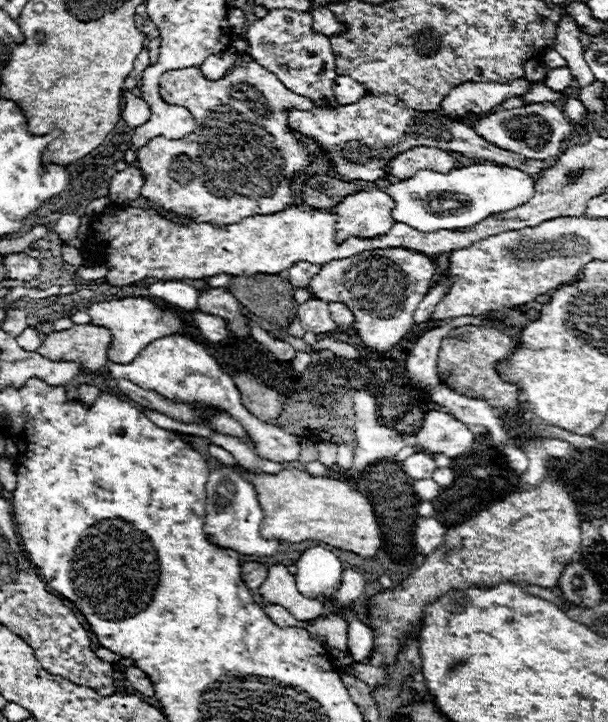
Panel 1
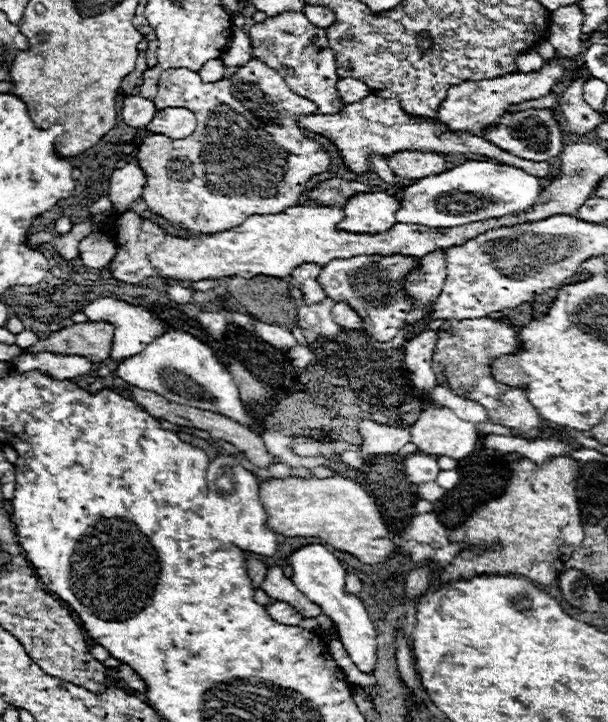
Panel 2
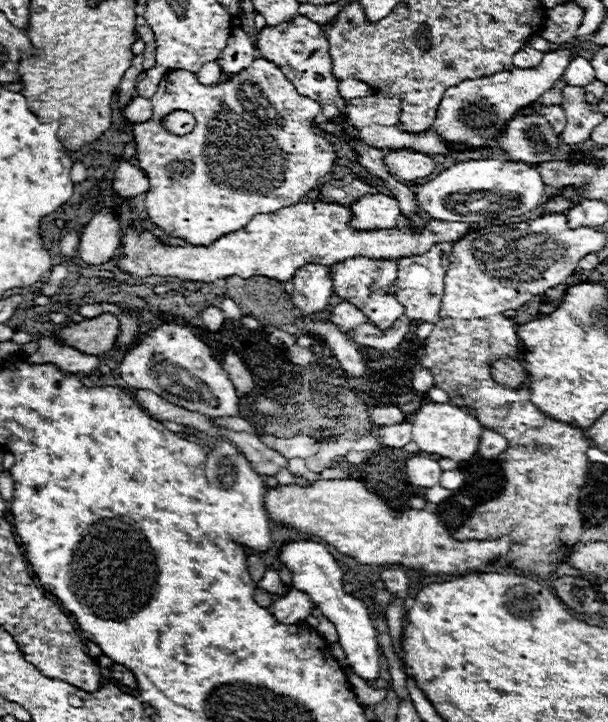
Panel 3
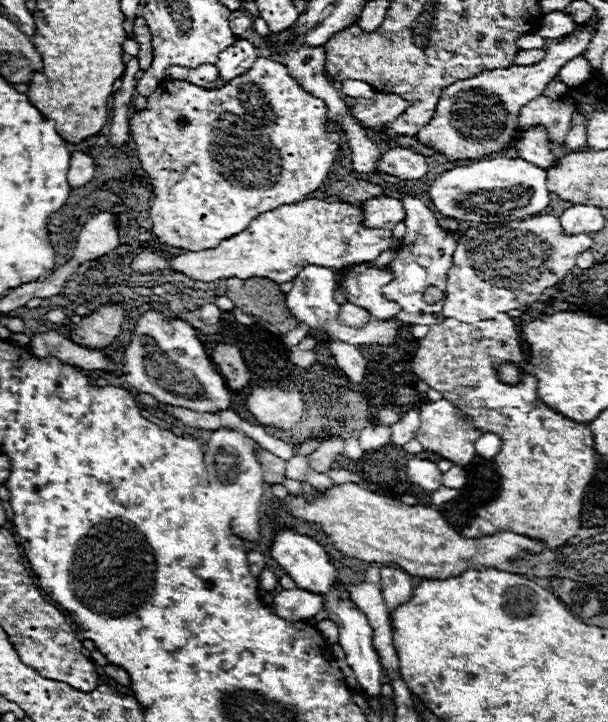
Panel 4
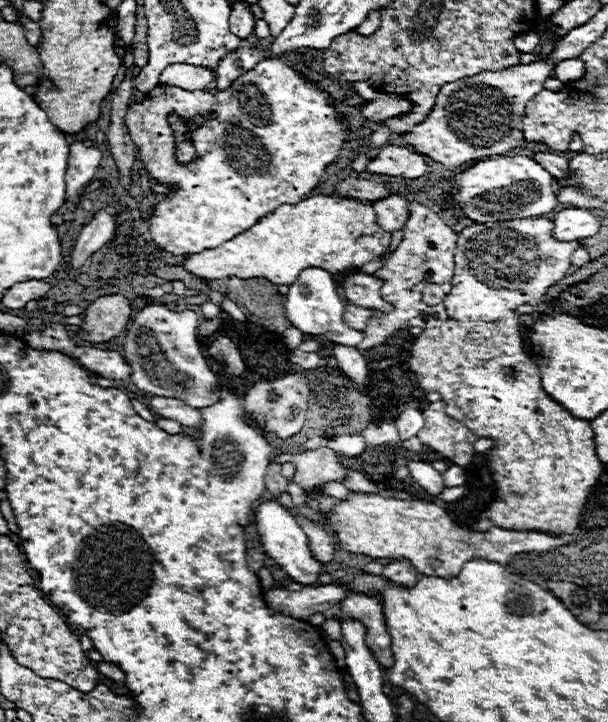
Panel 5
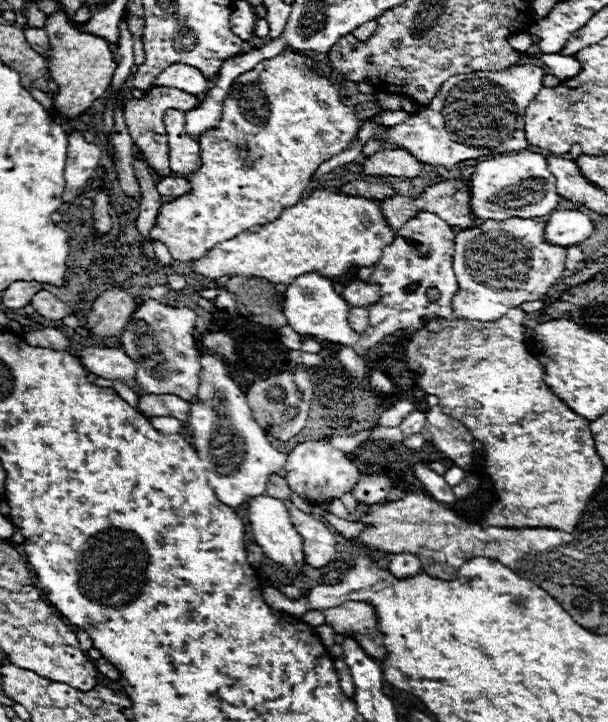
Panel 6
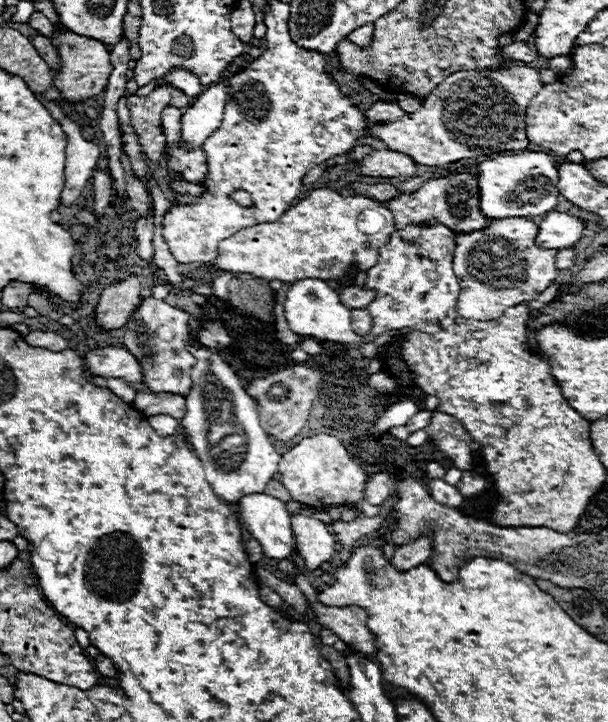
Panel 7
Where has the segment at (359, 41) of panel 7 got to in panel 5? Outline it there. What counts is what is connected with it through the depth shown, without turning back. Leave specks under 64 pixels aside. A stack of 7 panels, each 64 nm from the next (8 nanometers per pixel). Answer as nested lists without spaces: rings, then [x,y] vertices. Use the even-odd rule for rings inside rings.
[[[372,10],[368,14],[368,18],[362,22],[362,26],[356,28],[356,32],[362,36],[370,36],[372,32],[376,32],[380,28],[380,20],[382,20],[382,10]]]

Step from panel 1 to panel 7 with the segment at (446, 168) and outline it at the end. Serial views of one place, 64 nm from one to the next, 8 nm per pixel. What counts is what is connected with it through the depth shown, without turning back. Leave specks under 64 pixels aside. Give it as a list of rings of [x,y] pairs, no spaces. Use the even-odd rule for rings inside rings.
[[[374,150],[360,162],[360,174],[364,176],[412,178],[416,170],[418,170],[418,164],[412,158],[408,158],[408,154],[394,152],[394,150]]]

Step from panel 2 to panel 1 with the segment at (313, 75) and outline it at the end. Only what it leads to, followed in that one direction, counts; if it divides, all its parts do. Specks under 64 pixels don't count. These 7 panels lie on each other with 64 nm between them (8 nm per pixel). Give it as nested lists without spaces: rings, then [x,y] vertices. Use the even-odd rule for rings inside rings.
[[[270,10],[264,18],[252,22],[244,34],[248,56],[262,68],[274,72],[290,90],[310,98],[316,106],[338,106],[332,84],[336,76],[334,54],[328,38],[314,34],[312,16],[294,10]],[[328,98],[328,102],[324,102]]]

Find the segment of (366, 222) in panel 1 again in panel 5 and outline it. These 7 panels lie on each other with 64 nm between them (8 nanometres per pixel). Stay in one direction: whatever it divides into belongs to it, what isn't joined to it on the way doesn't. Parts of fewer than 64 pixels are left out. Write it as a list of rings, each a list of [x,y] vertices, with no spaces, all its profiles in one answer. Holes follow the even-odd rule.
[[[388,196],[388,198],[374,200],[372,208],[376,210],[378,226],[386,232],[394,232],[394,230],[402,228],[408,220],[406,204],[408,204],[408,200],[400,198],[400,196]]]

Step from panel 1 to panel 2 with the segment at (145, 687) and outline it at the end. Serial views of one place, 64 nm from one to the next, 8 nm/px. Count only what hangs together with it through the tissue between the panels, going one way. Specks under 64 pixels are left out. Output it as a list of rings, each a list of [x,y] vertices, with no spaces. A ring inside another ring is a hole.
[[[122,664],[120,668],[118,668],[118,676],[130,686],[130,688],[134,688],[134,690],[138,690],[138,692],[142,692],[142,694],[146,694],[146,682],[138,676],[138,672],[134,670],[134,668],[130,668],[130,666],[126,666],[126,664]]]

